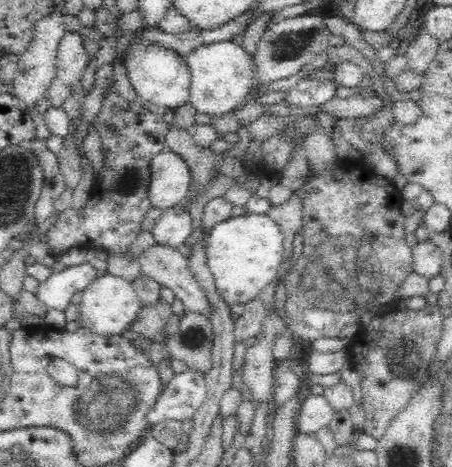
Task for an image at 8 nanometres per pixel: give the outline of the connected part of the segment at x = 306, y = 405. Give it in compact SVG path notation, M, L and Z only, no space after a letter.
M311 394L299 404L295 422L296 433L315 434L321 428L327 428L330 420L337 413L330 403L322 396Z

